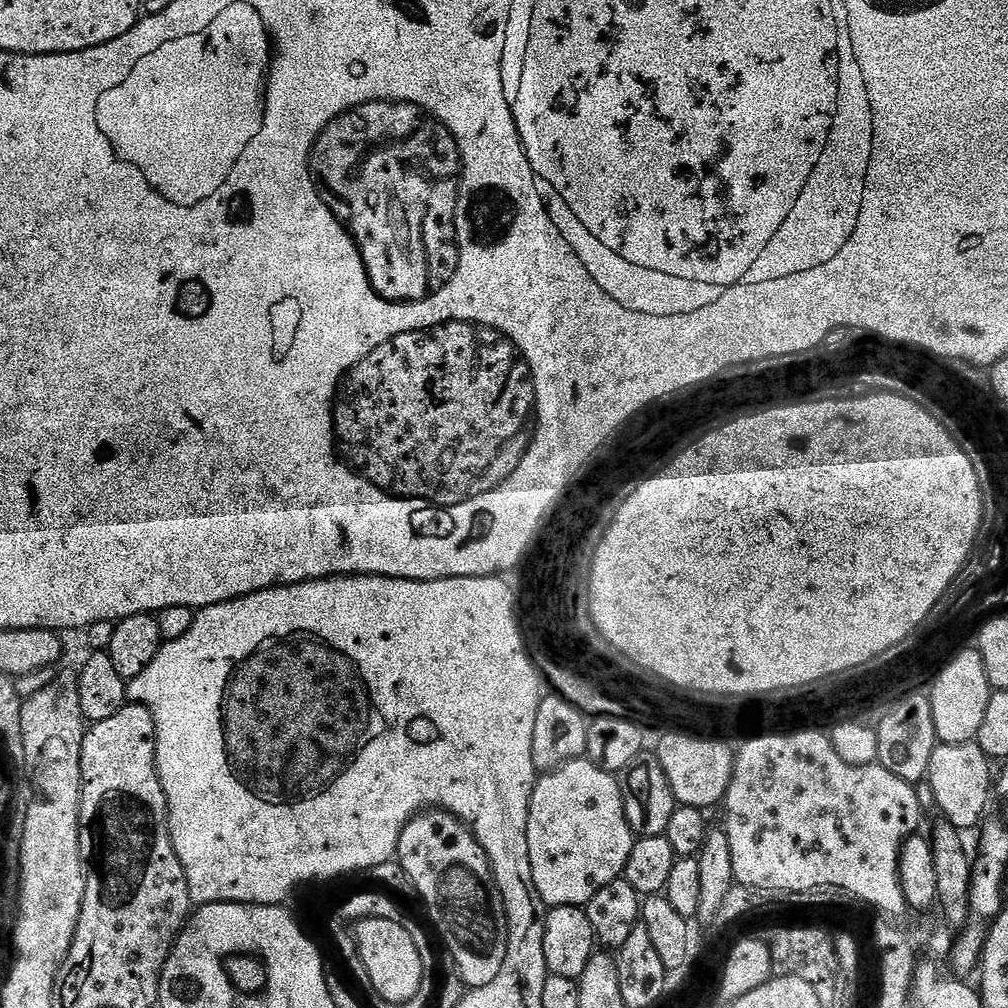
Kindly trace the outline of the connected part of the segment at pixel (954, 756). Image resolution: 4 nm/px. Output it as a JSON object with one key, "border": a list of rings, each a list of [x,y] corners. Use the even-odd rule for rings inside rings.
{"border":[[[937,743],[935,750],[930,754],[926,785],[928,784],[929,790],[932,791],[932,800],[936,803],[937,810],[953,824],[953,829],[972,828],[985,819],[984,802],[988,798],[988,792],[990,796],[988,767],[989,761],[975,743]]]}

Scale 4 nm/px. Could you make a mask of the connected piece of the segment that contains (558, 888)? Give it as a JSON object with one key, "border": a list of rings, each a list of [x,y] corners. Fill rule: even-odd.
{"border":[[[577,758],[569,764],[563,764],[560,768],[553,768],[551,772],[543,773],[539,777],[540,781],[531,785],[528,797],[526,799],[526,815],[522,820],[522,844],[526,849],[526,872],[530,877],[530,887],[534,893],[535,899],[541,905],[548,908],[571,908],[573,906],[587,905],[588,900],[598,894],[598,890],[607,888],[610,884],[617,883],[618,877],[624,871],[624,861],[630,854],[630,850],[634,843],[634,833],[626,823],[624,824],[624,816],[626,809],[622,806],[622,798],[620,797],[620,786],[617,777],[610,772],[604,772],[595,764],[589,763],[588,760]]]}

